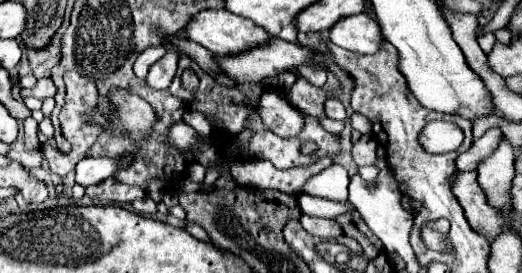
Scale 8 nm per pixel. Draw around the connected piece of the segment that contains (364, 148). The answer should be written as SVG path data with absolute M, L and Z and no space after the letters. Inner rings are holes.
M364 134L354 146L352 146L352 158L358 166L366 166L366 164L374 164L376 162L376 148L378 148L378 140L376 136Z

